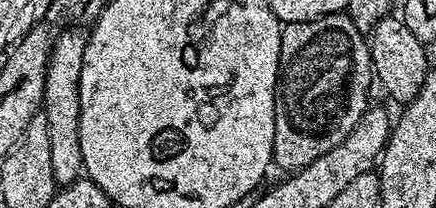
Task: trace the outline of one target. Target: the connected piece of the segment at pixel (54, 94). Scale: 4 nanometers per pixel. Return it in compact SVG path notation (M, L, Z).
M62 30L53 40L53 48L47 61L47 77L41 105L51 136L51 173L55 173L58 188L68 187L83 175L83 149L79 149L79 77L83 73L86 38L84 30Z

